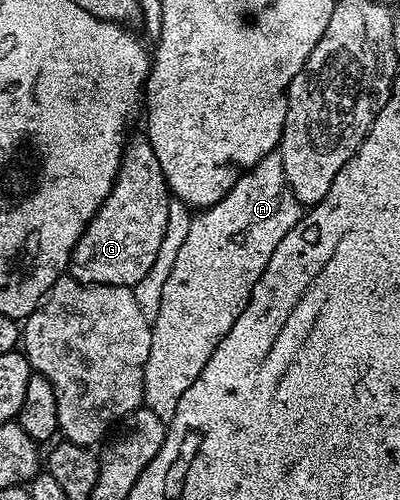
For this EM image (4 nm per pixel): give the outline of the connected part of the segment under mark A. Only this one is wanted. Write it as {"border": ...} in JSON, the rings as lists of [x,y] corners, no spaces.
{"border":[[[272,153],[263,158],[250,171],[240,174],[233,189],[229,189],[211,207],[202,208],[192,218],[189,225],[189,237],[185,237],[185,245],[181,245],[181,249],[177,249],[177,261],[173,261],[173,269],[169,269],[169,277],[165,277],[165,285],[161,289],[161,309],[151,324],[151,344],[149,345],[149,361],[145,365],[143,398],[146,408],[157,413],[157,417],[161,417],[164,421],[170,421],[173,418],[177,409],[177,401],[181,401],[181,393],[185,393],[185,389],[189,389],[189,385],[193,385],[193,381],[197,381],[197,377],[201,377],[201,369],[205,369],[205,365],[209,365],[209,357],[213,357],[217,345],[221,345],[221,341],[227,336],[229,329],[233,329],[233,321],[237,321],[237,317],[241,317],[245,305],[249,305],[253,285],[257,285],[261,273],[265,273],[265,265],[269,265],[269,257],[273,257],[273,249],[277,249],[277,245],[281,245],[281,237],[285,237],[285,233],[289,233],[289,229],[293,229],[293,225],[297,225],[300,217],[301,204],[296,201],[294,193],[285,181],[285,169],[281,165],[281,157],[278,153]]]}

